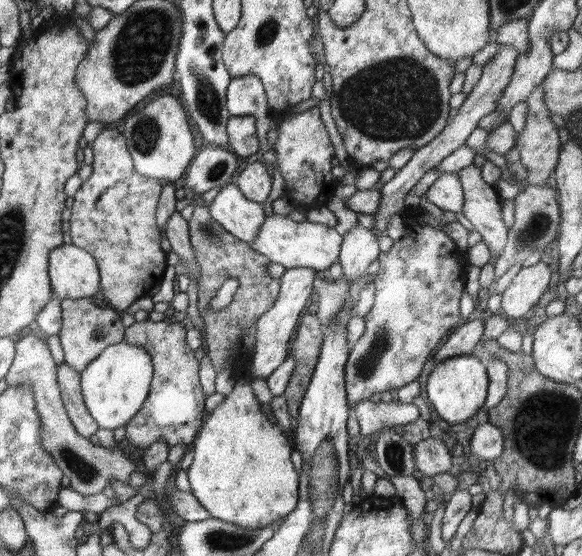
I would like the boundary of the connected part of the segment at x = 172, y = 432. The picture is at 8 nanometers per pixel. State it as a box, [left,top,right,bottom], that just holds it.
[124,321,207,448]

